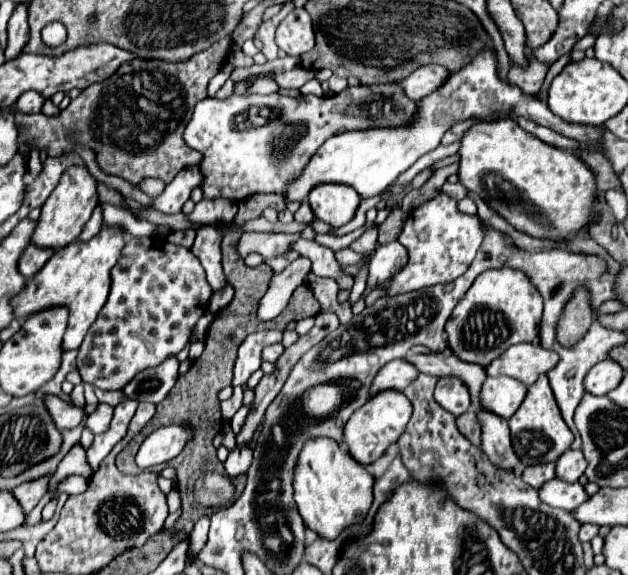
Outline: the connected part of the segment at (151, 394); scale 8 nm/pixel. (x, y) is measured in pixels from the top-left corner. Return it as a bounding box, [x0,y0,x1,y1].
[123,356,179,404]

